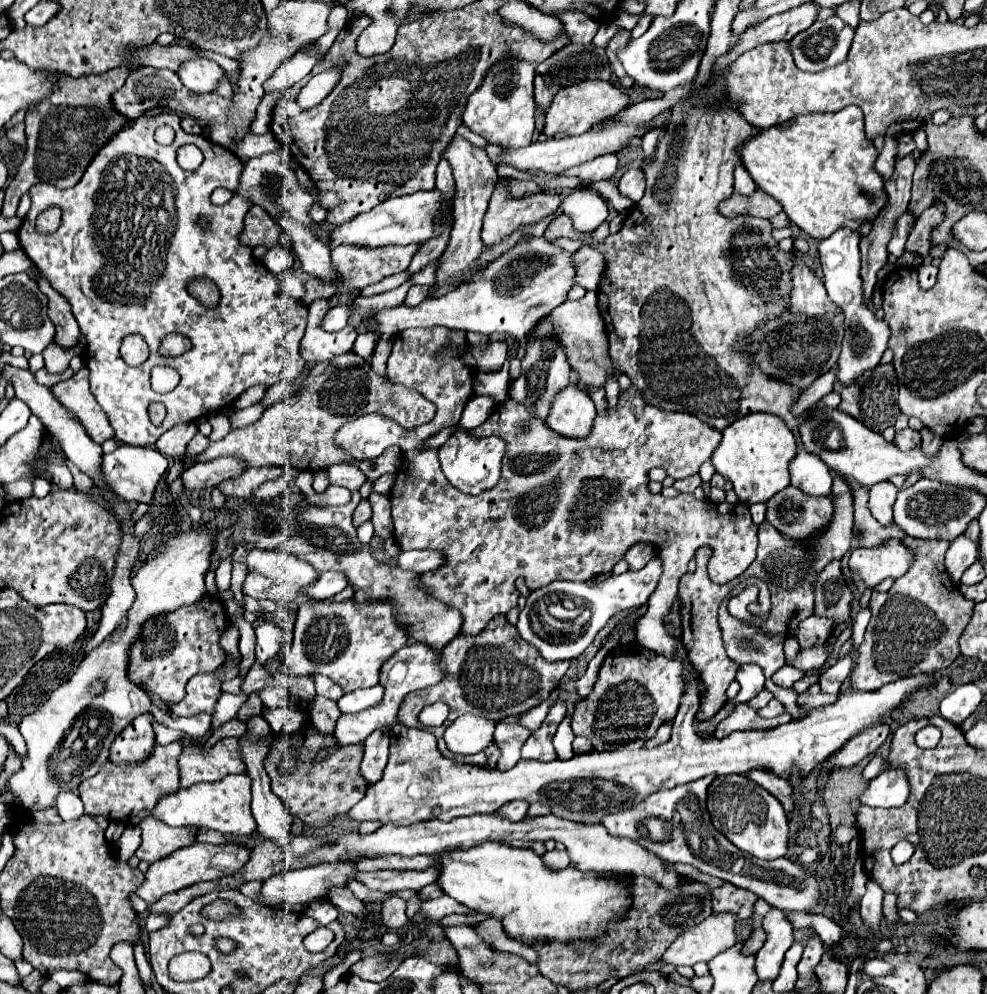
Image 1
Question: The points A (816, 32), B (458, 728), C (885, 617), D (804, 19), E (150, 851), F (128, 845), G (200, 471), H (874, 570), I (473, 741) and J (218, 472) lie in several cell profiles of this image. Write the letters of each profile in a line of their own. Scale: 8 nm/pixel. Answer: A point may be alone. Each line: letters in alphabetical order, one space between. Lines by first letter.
A
B I
C
D
E
F
G J
H

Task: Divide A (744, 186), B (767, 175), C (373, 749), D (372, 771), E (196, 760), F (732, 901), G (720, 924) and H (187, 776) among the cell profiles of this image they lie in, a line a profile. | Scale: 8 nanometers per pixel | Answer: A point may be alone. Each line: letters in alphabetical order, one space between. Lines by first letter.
A
B
C D
E H
F
G

